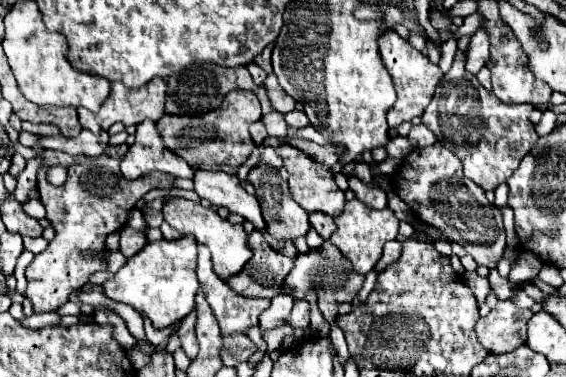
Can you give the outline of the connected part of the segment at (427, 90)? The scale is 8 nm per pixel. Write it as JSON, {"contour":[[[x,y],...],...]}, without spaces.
{"contour":[[[390,30],[378,38],[378,52],[380,52],[382,64],[386,66],[388,74],[392,76],[392,82],[394,82],[394,88],[398,94],[394,106],[388,110],[388,124],[390,124],[390,128],[394,128],[394,126],[408,122],[414,116],[422,114],[422,110],[432,100],[438,82],[442,80],[442,72],[438,66],[434,66],[428,60],[428,56],[424,56],[422,52],[412,48],[404,38],[400,38],[396,32],[390,32]]]}

